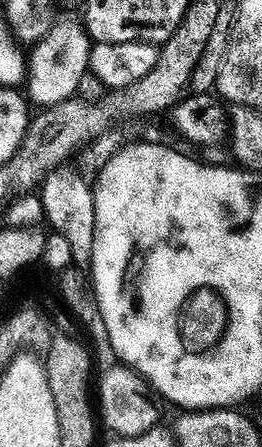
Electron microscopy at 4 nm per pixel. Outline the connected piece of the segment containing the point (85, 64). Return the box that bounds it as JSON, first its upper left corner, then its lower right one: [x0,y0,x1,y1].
[26,27,94,110]

